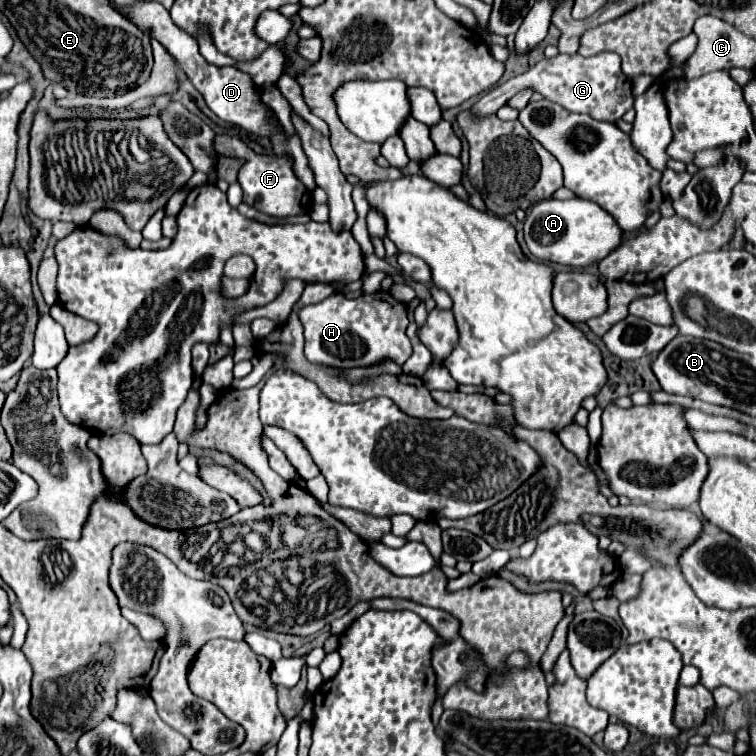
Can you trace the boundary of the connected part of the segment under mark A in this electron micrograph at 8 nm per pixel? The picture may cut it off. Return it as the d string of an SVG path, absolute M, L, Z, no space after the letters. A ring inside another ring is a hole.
M585 198L571 200L541 200L533 204L525 218L525 242L529 252L547 262L557 262L571 268L583 268L601 262L623 242L623 232L617 228L613 216L609 216L599 204Z

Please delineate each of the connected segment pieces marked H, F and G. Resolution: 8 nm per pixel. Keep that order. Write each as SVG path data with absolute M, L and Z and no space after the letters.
M385 290L377 294L363 294L353 300L335 292L327 300L303 306L299 310L299 320L305 328L305 358L313 364L355 368L391 358L395 364L403 366L413 354L411 342L405 334L409 324L407 308Z
M251 152L239 170L239 184L243 188L243 202L245 204L249 204L269 216L275 216L275 218L305 214L311 208L311 194L301 184L301 180L297 180L297 176L293 174L291 156Z
M603 52L591 58L583 58L581 54L557 54L553 58L543 58L525 74L507 80L505 84L495 86L489 90L473 110L479 116L487 116L497 112L507 100L511 100L521 88L531 86L535 92L543 94L547 100L561 104L569 112L585 112L595 120L617 122L627 110L633 108L633 94L631 94L631 80L621 72L621 58L613 52Z

